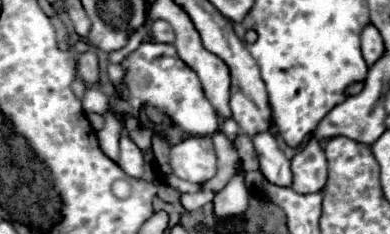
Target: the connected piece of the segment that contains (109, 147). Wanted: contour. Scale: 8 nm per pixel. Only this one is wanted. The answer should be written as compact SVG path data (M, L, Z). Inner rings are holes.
M109 110L103 114L105 118L105 124L103 128L97 132L97 138L99 138L99 144L101 144L101 150L117 162L119 158L119 138L121 138L121 130L123 130L123 122Z

